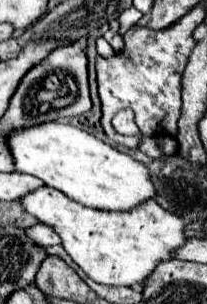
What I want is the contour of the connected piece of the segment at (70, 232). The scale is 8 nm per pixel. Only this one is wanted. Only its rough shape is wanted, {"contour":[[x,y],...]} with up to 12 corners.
{"contour":[[40,187],[24,209],[96,283],[132,287],[186,243],[156,201],[116,213]]}

